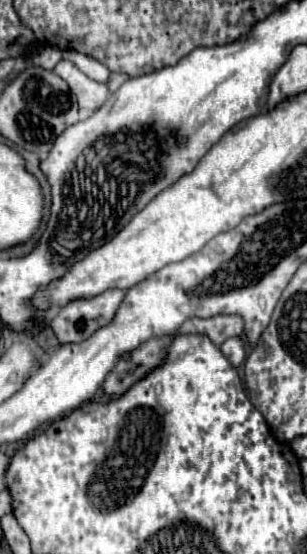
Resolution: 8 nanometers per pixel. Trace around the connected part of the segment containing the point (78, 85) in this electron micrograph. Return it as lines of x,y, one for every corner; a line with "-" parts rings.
63,59
63,61
57,63
55,73
63,81
67,81
67,85
71,87
71,91
75,93
75,97
79,101
79,107
83,107
83,109
97,109
107,99
107,95
109,95
107,85
101,85
101,83
91,81
85,73
81,73
67,59

